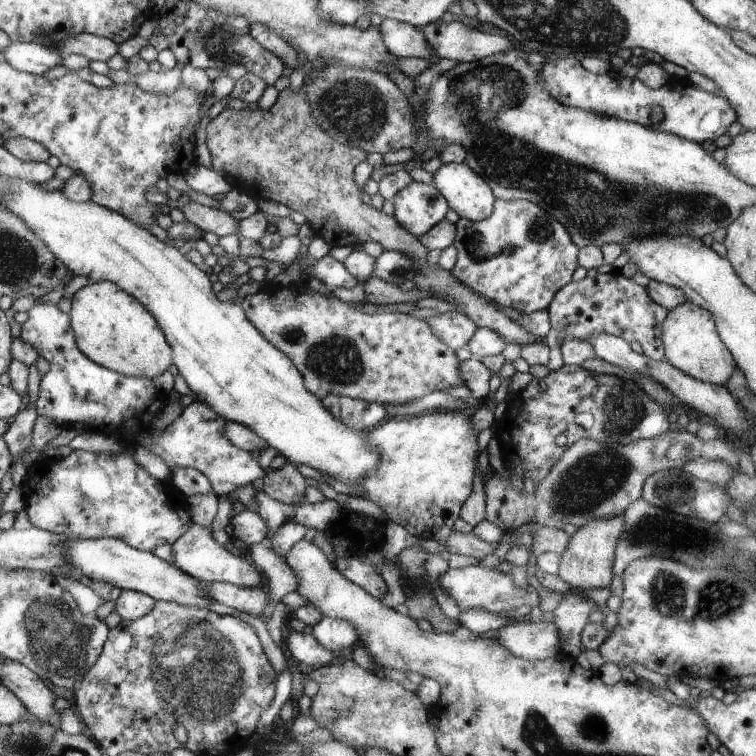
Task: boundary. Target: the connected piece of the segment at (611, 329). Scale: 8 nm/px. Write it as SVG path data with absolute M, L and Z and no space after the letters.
M612 270L606 274L598 273L593 278L586 276L565 284L557 292L556 298L546 309L551 327L560 337L584 338L595 333L606 333L622 337L626 342L640 342L642 352L648 359L665 360L664 338L661 336L661 326L669 314L669 309L652 301L646 290L645 281L629 279Z

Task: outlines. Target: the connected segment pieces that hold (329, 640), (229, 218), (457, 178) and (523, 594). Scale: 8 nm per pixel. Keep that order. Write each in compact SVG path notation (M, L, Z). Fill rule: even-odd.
M323 616L322 620L313 627L312 635L335 654L340 654L350 647L356 647L359 642L357 628L347 620Z
M192 200L180 209L190 223L201 231L214 232L219 237L226 235L239 236L239 219L234 215L221 211L218 208L207 207Z
M446 163L443 164L434 174L431 182L432 186L438 189L438 192L446 198L448 206L458 214L458 216L474 221L483 221L487 219L493 211L494 203L497 197L490 183L487 182L478 173L464 163Z
M466 565L459 569L450 569L439 578L444 592L456 599L460 609L483 608L495 615L514 615L540 604L538 589L517 586L510 572L504 573L497 567L486 568L479 565Z

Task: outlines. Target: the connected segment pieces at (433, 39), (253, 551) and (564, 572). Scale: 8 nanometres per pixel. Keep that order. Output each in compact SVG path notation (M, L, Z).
M456 20L449 24L429 23L419 29L423 30L433 55L439 59L452 58L460 63L477 63L486 57L518 48L512 39L502 34L472 30Z
M254 543L249 547L250 561L259 570L261 576L268 580L271 602L264 614L270 618L282 597L289 592L297 591L299 578L283 559L278 558L269 544Z
M622 515L593 520L578 527L561 554L558 574L562 580L576 588L610 588L613 577L612 565L621 536L626 532L625 518Z

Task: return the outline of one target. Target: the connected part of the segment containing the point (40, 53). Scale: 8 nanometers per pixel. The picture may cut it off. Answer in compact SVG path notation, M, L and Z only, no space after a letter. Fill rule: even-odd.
M14 43L2 51L7 61L19 71L43 75L50 68L60 65L63 55L51 51L49 46L40 43Z

